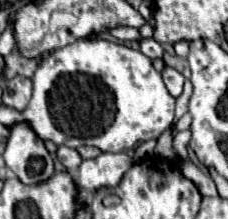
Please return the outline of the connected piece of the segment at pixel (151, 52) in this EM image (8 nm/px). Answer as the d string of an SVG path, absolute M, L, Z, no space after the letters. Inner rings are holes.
M143 38L141 40L141 50L143 50L143 54L145 54L150 59L162 58L164 54L164 50L153 38Z

